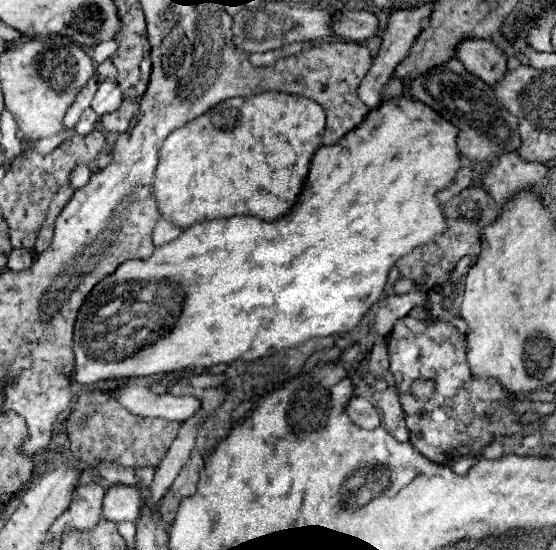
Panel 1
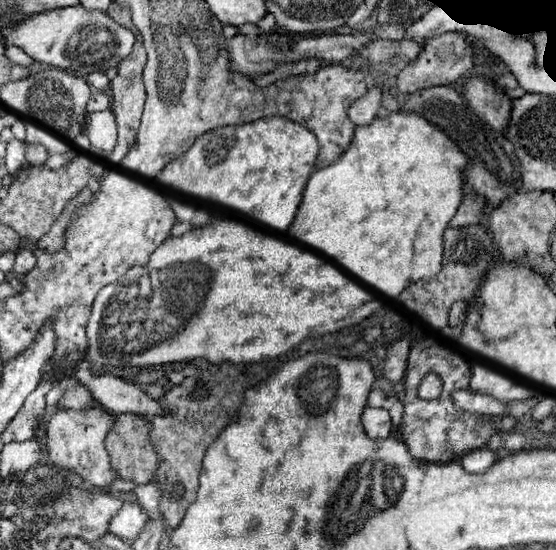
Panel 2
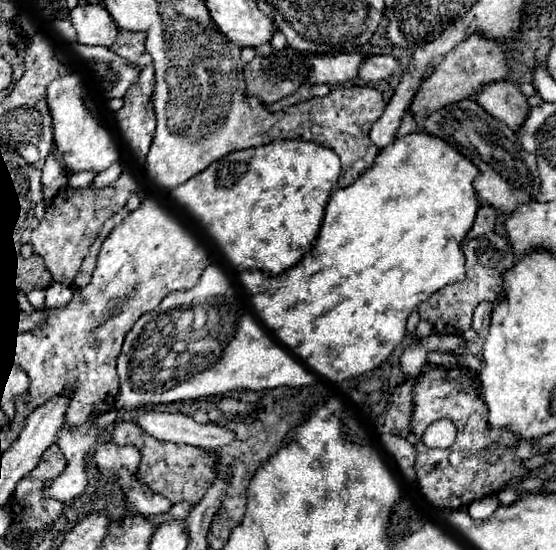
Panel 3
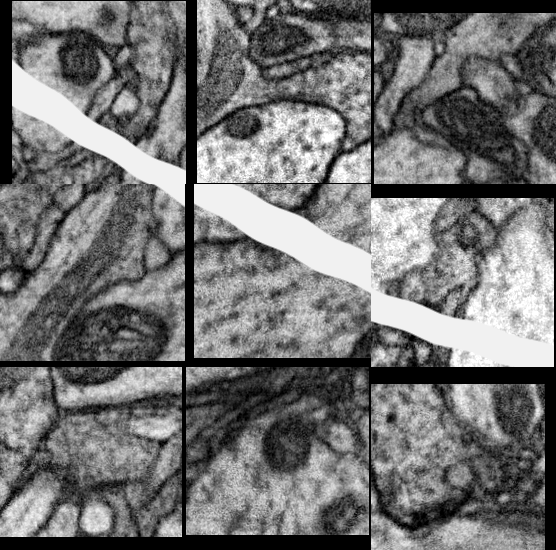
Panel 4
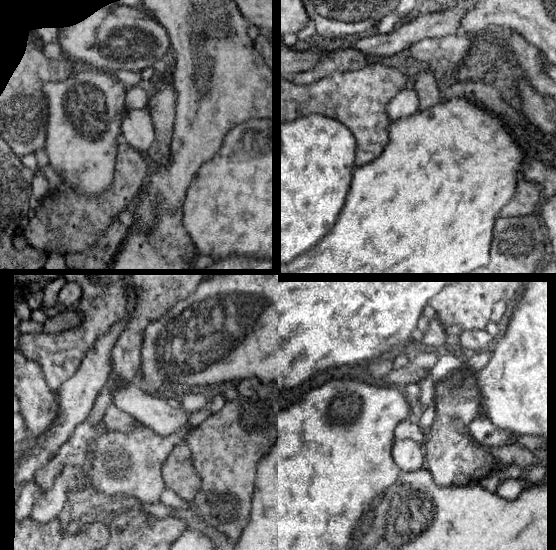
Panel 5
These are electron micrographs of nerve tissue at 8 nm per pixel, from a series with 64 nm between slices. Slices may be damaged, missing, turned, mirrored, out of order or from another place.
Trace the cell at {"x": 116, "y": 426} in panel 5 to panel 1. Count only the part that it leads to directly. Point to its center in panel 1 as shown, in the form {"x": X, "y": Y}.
{"x": 101, "y": 430}

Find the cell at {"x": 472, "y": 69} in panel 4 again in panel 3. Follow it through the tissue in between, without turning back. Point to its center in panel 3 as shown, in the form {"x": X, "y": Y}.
{"x": 504, "y": 100}

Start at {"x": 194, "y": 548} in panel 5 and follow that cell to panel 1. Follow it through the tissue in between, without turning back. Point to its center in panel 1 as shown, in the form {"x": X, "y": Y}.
{"x": 122, "y": 504}

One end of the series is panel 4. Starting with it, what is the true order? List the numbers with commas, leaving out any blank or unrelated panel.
4, 1, 3, 2, 5

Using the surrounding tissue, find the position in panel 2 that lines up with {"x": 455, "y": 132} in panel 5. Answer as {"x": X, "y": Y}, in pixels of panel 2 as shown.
{"x": 413, "y": 138}

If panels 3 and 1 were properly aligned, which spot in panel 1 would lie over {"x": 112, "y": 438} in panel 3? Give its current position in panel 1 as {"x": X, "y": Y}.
{"x": 71, "y": 403}

